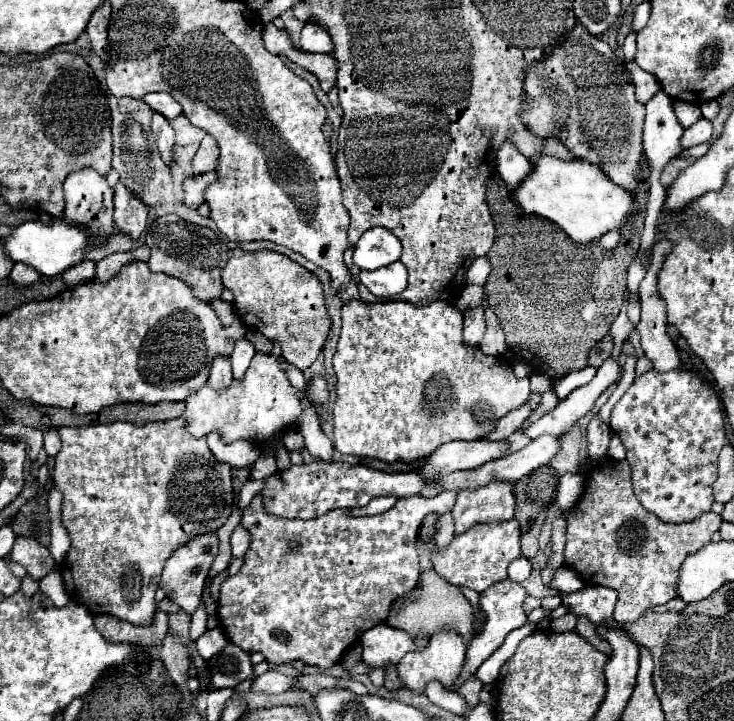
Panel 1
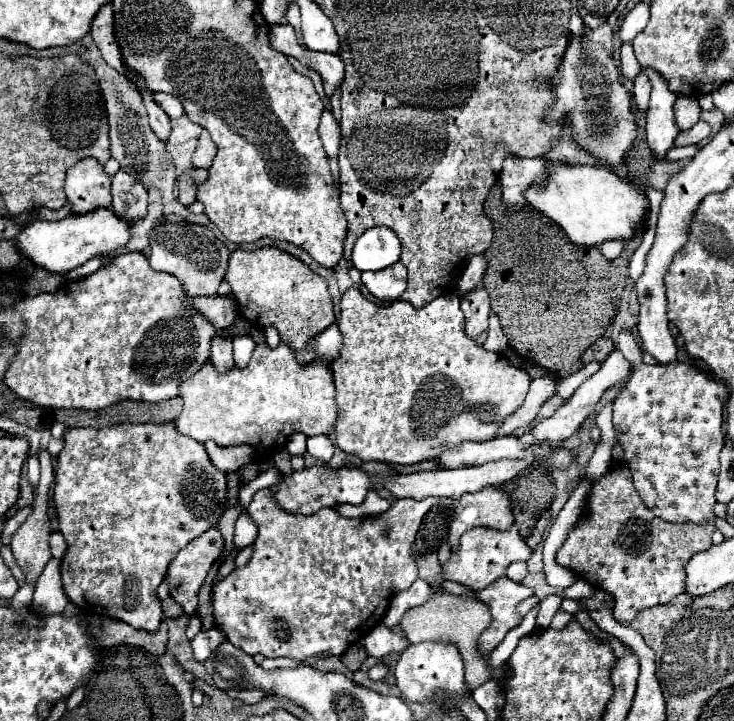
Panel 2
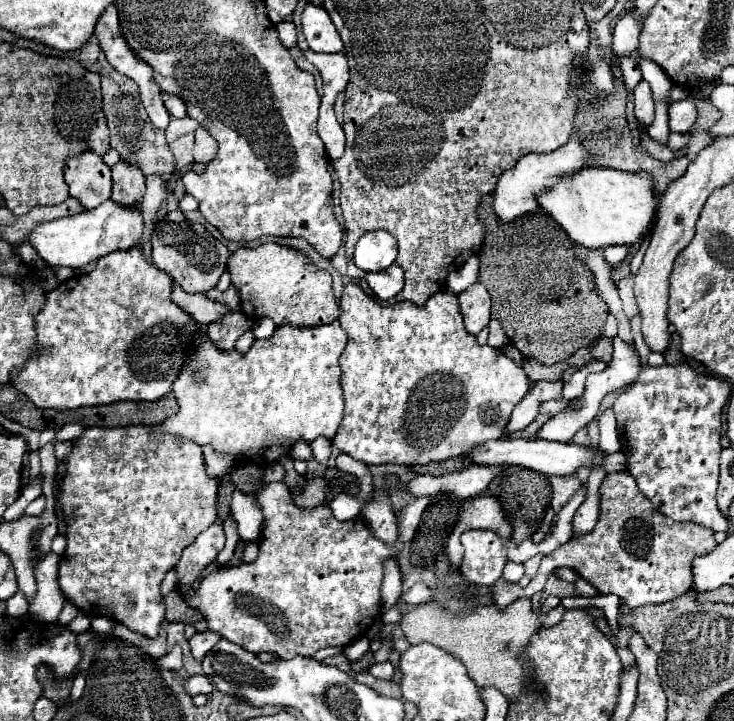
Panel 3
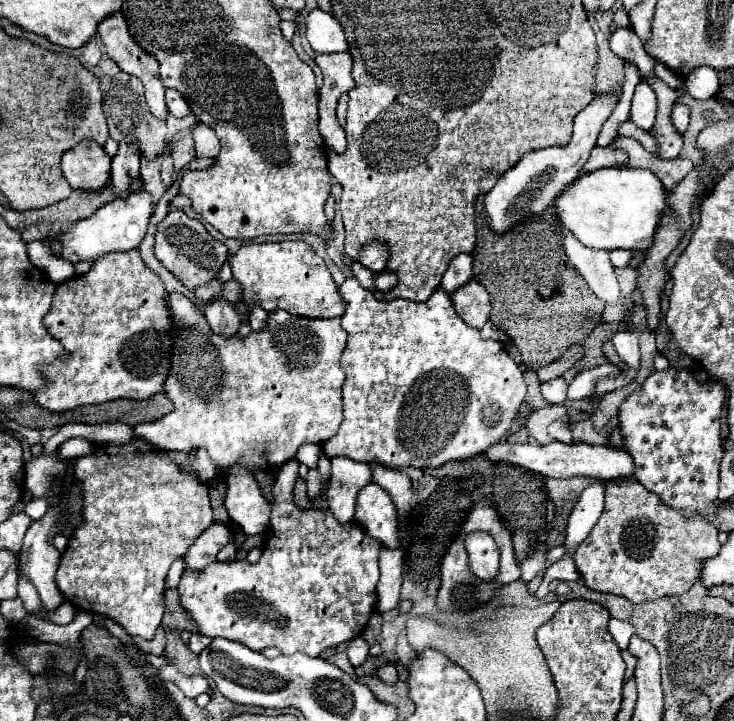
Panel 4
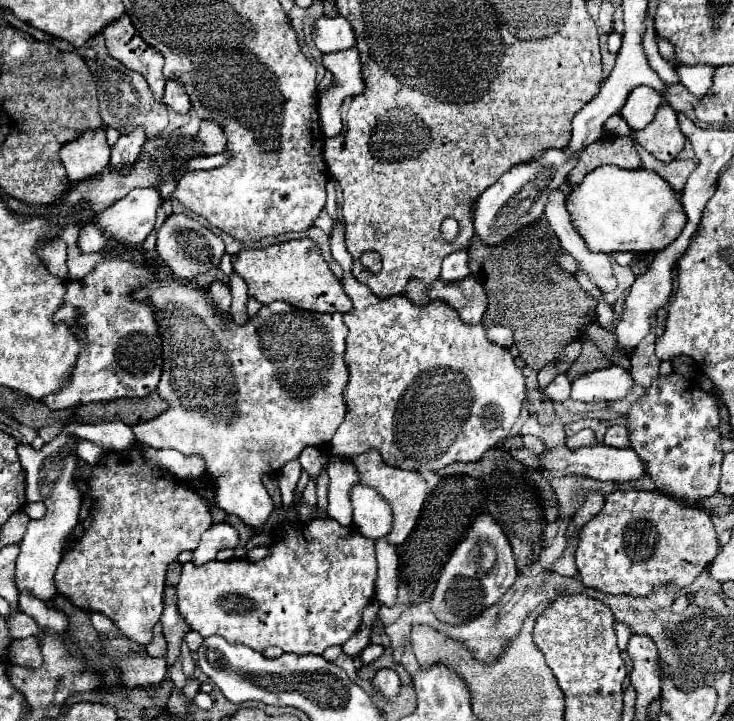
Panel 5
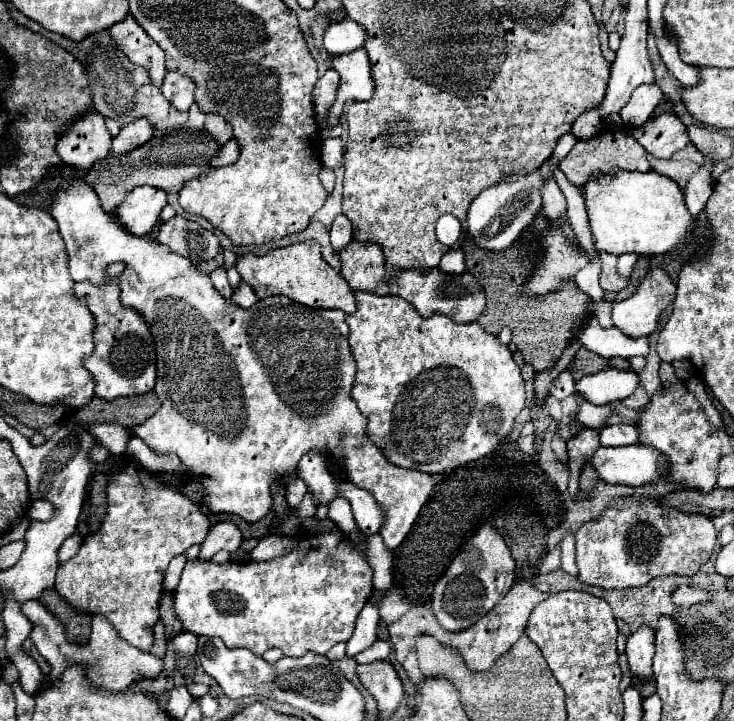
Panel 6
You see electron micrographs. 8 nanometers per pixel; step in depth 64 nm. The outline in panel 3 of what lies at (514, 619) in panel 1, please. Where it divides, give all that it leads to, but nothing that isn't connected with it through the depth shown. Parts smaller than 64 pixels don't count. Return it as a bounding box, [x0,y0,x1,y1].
[494,472,718,608]

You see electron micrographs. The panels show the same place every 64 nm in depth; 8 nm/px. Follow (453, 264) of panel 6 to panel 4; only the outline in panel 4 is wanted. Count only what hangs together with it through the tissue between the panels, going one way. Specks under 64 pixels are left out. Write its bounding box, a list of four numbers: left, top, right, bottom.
[442,254,472,292]

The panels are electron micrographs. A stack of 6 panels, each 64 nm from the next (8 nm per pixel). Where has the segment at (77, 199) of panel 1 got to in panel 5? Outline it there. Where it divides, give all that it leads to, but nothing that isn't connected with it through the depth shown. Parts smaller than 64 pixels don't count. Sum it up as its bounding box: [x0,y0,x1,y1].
[60,130,110,182]

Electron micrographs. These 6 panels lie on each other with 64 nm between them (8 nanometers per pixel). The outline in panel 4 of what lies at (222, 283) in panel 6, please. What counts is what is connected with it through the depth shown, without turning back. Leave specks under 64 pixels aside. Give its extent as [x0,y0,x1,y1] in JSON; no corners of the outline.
[204,296,240,336]

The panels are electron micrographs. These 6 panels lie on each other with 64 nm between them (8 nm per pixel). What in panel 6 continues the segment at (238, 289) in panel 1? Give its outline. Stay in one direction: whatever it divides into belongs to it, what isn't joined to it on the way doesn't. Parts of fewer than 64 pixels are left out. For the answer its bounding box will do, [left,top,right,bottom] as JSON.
[236,240,358,314]

